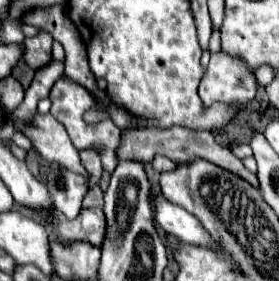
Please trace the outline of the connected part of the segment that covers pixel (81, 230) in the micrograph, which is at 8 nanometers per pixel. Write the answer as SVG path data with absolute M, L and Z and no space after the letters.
M90 208L90 210L82 210L78 214L78 218L74 220L66 220L60 212L58 212L58 230L62 232L62 236L70 238L70 240L82 240L94 246L102 246L104 240L104 232L106 232L106 216L102 212L102 208Z

